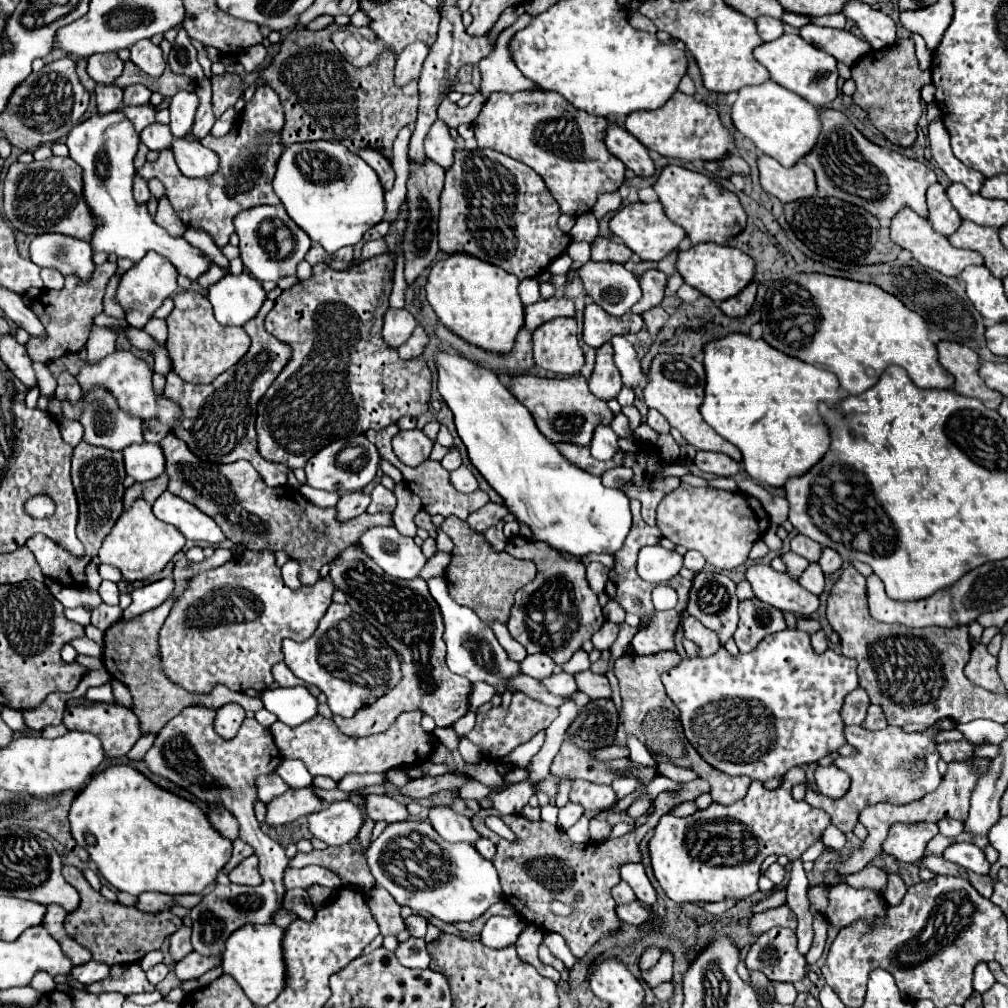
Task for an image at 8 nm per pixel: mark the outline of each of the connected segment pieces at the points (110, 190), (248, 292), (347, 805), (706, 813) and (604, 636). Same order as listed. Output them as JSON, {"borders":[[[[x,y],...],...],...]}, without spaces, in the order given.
{"borders":[[[[121,110],[109,114],[95,114],[87,118],[85,122],[77,124],[67,138],[71,158],[83,168],[85,200],[93,210],[93,214],[103,222],[95,230],[91,246],[95,252],[107,252],[107,254],[113,252],[119,258],[129,258],[133,262],[139,262],[147,252],[153,250],[171,260],[177,266],[179,274],[197,280],[211,268],[213,260],[199,248],[191,246],[185,238],[169,236],[161,226],[153,222],[151,214],[147,212],[147,206],[135,204],[133,158],[137,154],[139,142],[141,138],[137,130]]],[[[247,272],[223,276],[217,284],[209,286],[209,302],[213,304],[217,322],[225,326],[243,326],[255,318],[265,302],[263,286]]],[[[351,800],[333,802],[327,808],[313,812],[309,816],[309,830],[315,838],[327,842],[329,846],[347,844],[357,838],[365,818],[361,808]]],[[[791,768],[785,774],[785,782],[779,790],[765,790],[759,780],[753,780],[749,786],[749,792],[743,800],[731,804],[731,806],[719,806],[711,804],[707,810],[699,810],[697,814],[689,818],[677,818],[677,816],[663,816],[659,826],[655,828],[655,834],[649,842],[651,852],[651,866],[655,872],[655,878],[659,880],[661,888],[673,902],[721,902],[725,898],[747,898],[753,896],[759,880],[759,868],[761,862],[769,854],[785,854],[789,860],[799,858],[813,842],[819,842],[823,836],[823,830],[831,824],[827,814],[821,810],[815,810],[813,806],[807,806],[805,802],[797,802],[791,796],[791,786],[797,782],[805,782],[805,772],[801,768]]],[[[607,620],[605,626],[601,626],[601,630],[593,634],[591,642],[595,644],[595,648],[605,650],[605,648],[611,648],[611,644],[613,644],[615,638],[617,638],[617,634],[619,634],[619,624],[613,624],[613,622]]]]}

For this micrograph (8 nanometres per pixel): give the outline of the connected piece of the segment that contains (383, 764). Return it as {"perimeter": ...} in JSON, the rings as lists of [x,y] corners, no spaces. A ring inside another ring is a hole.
{"perimeter":[[[421,710],[403,712],[395,720],[395,726],[391,726],[391,730],[383,734],[373,734],[367,738],[345,736],[335,726],[333,720],[323,718],[319,714],[295,728],[283,722],[275,722],[271,726],[271,732],[283,758],[301,760],[313,776],[329,776],[335,782],[339,782],[345,774],[353,774],[353,772],[379,772],[381,774],[399,766],[423,764],[423,760],[427,760],[433,752],[435,736],[421,728],[421,718],[423,718]]]}

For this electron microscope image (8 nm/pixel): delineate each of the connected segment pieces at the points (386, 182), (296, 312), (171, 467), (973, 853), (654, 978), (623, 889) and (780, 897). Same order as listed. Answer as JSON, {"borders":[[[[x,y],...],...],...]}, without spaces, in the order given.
{"borders":[[[[363,148],[363,150],[359,150],[359,156],[379,174],[379,180],[383,182],[383,188],[391,190],[393,182],[395,182],[395,172],[393,172],[393,166],[391,166],[389,158],[375,148]]],[[[407,202],[401,204],[397,220],[389,226],[385,236],[389,250],[385,254],[373,256],[345,272],[335,272],[327,264],[317,264],[313,266],[313,276],[309,280],[297,282],[293,288],[283,290],[275,300],[273,310],[265,318],[265,330],[291,346],[291,360],[285,370],[277,374],[257,406],[257,448],[265,460],[285,464],[291,470],[305,468],[311,456],[335,440],[359,436],[371,428],[383,430],[401,416],[417,418],[427,412],[433,382],[427,358],[399,358],[397,350],[391,348],[381,334],[383,316],[389,308],[389,294],[393,288],[397,244],[403,242],[405,226]]],[[[173,434],[163,438],[159,444],[163,446],[163,452],[167,458],[165,472],[171,478],[171,482],[169,482],[171,494],[191,502],[201,512],[209,514],[233,544],[239,544],[247,550],[273,550],[273,552],[283,550],[283,552],[287,552],[287,556],[291,560],[297,560],[301,566],[299,580],[303,586],[313,586],[319,580],[319,568],[323,564],[331,564],[347,546],[353,546],[359,540],[359,534],[363,534],[363,530],[367,530],[367,526],[379,526],[379,524],[391,526],[393,524],[391,514],[373,514],[371,516],[367,512],[361,514],[359,518],[339,522],[335,508],[319,508],[319,506],[307,502],[299,490],[295,490],[295,496],[293,496],[293,488],[289,488],[289,486],[269,488],[267,484],[263,484],[257,470],[247,460],[239,460],[235,464],[207,464],[207,462],[199,460],[195,454],[191,454],[191,450],[187,450],[187,446],[183,446],[183,442],[179,442],[179,438],[175,438]]],[[[955,842],[955,844],[951,844],[951,846],[943,852],[943,856],[945,856],[949,862],[959,864],[959,866],[975,872],[975,874],[981,874],[981,876],[987,876],[989,870],[991,870],[991,864],[987,862],[983,850],[977,848],[977,846],[971,844],[971,842]]],[[[669,952],[661,954],[659,962],[657,962],[651,970],[641,972],[641,980],[643,980],[645,986],[649,986],[649,988],[655,988],[655,986],[659,986],[659,984],[663,984],[663,982],[669,982],[671,976],[673,976],[673,956],[671,956]]],[[[623,880],[615,886],[615,890],[611,892],[613,894],[613,898],[615,898],[615,902],[617,902],[617,906],[623,906],[623,904],[631,904],[631,902],[635,902],[637,900],[637,896],[633,894],[633,890],[629,888],[629,884],[625,884]]],[[[775,888],[769,896],[759,898],[759,902],[753,906],[753,914],[759,914],[759,912],[765,912],[765,910],[783,906],[785,902],[787,902],[787,900],[785,900],[785,888]]]]}

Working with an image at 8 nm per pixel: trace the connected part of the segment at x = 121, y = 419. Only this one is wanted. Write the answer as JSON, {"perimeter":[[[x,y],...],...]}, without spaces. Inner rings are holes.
{"perimeter":[[[97,386],[91,392],[87,392],[85,408],[83,408],[83,414],[81,414],[79,422],[85,428],[83,440],[87,444],[93,444],[93,446],[103,446],[107,450],[123,450],[123,448],[131,446],[131,444],[143,442],[143,420],[129,414],[129,412],[125,412],[117,404],[117,400],[111,396],[111,392],[107,388],[103,388],[103,386]]]}

